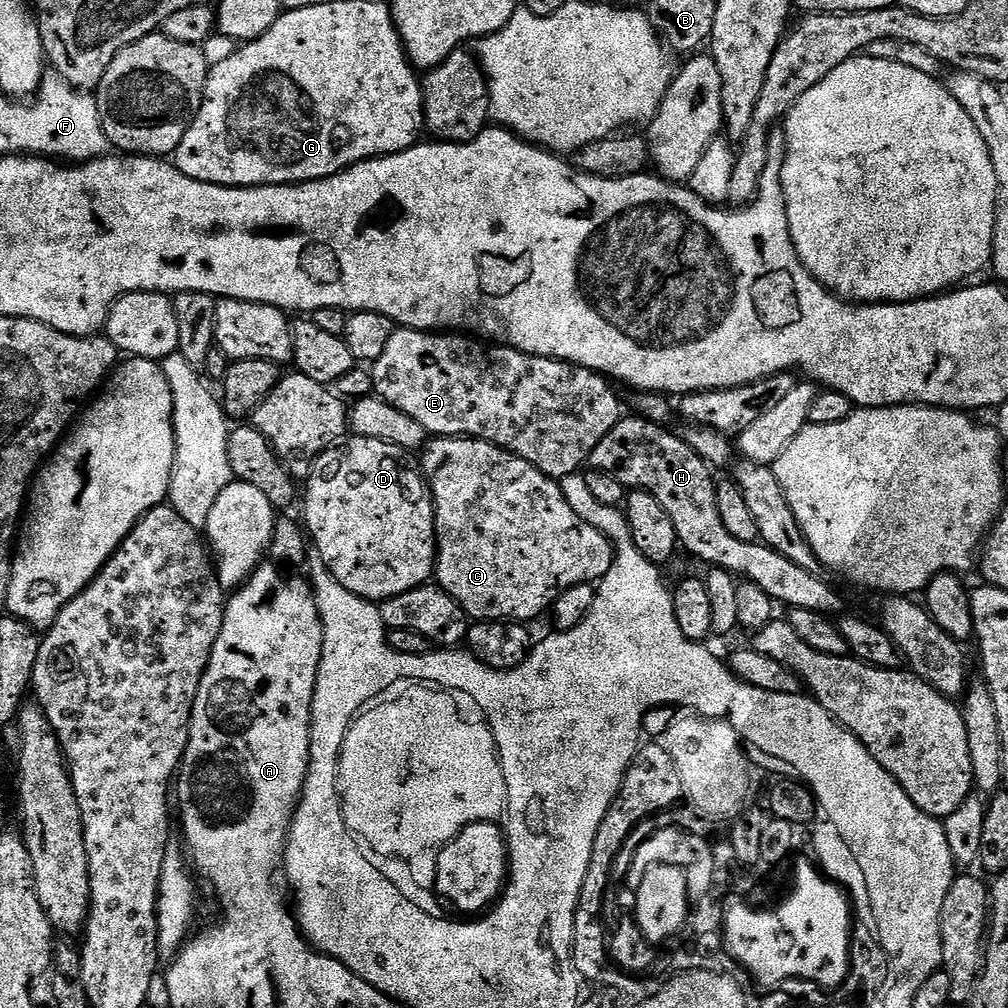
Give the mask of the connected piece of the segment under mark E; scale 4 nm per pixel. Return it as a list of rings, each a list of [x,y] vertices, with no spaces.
[[[397,327],[390,334],[390,342],[386,342],[386,350],[382,350],[382,358],[378,358],[371,365],[370,371],[375,395],[385,400],[390,406],[402,410],[402,414],[410,414],[410,418],[414,418],[414,422],[418,422],[418,426],[422,426],[425,433],[436,438],[462,436],[474,440],[485,440],[494,446],[513,452],[515,456],[530,462],[542,474],[552,477],[557,482],[563,476],[577,475],[587,465],[594,448],[610,434],[614,426],[622,419],[620,400],[616,397],[615,390],[611,388],[613,385],[599,372],[580,368],[576,364],[568,364],[565,360],[551,360],[545,356],[528,356],[516,348],[493,346],[491,343],[481,342],[479,339],[469,338],[464,334],[437,334],[436,332],[422,332],[419,328]]]

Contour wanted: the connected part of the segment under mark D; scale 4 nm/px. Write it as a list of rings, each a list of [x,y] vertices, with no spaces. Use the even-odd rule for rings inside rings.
[[[357,436],[349,439],[343,446],[333,446],[327,452],[312,463],[312,471],[306,477],[308,489],[303,489],[302,504],[304,500],[304,520],[303,527],[310,537],[311,547],[316,547],[319,563],[328,569],[346,590],[358,594],[363,600],[373,602],[383,602],[394,598],[398,594],[406,594],[406,590],[425,587],[433,579],[436,570],[436,507],[432,505],[432,489],[421,469],[412,465],[413,453],[407,448],[399,448],[393,444],[387,444],[374,438]]]

